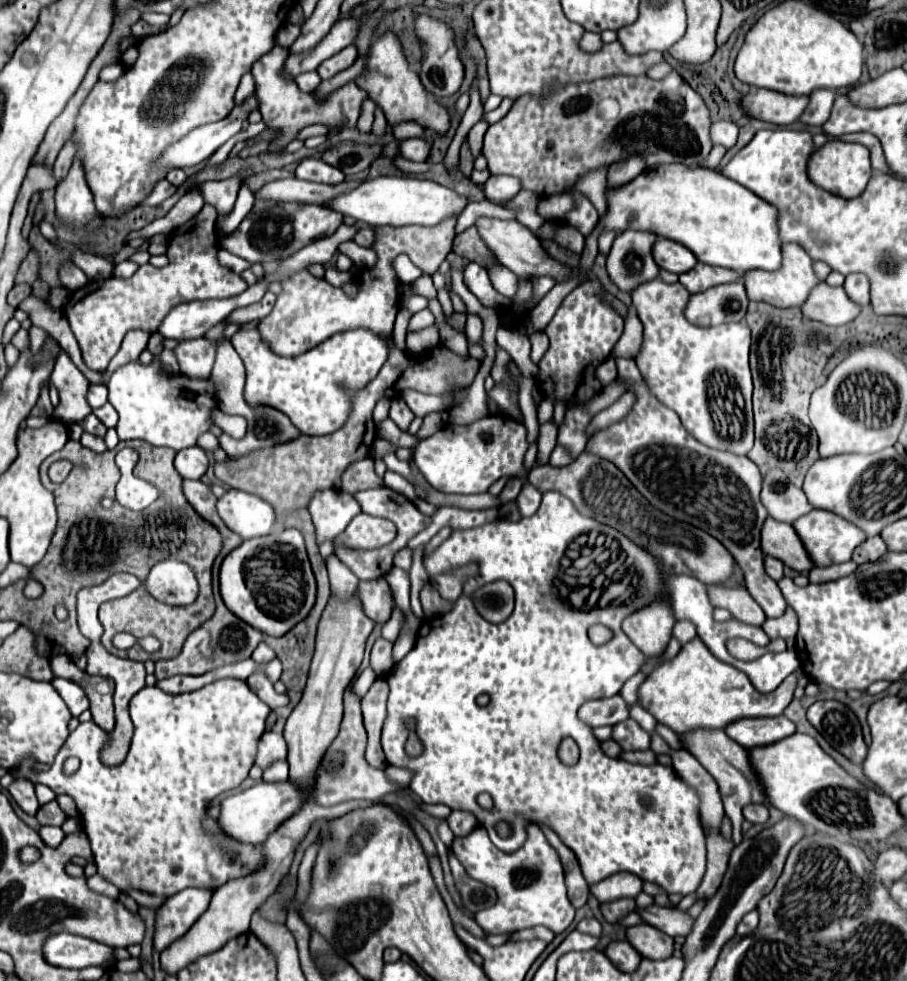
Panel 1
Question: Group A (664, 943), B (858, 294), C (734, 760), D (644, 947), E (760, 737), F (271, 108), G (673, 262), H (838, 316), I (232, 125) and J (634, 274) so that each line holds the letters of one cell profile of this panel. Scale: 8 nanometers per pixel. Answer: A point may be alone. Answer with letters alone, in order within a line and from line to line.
A D
B
C
E
F
G
H
I
J

